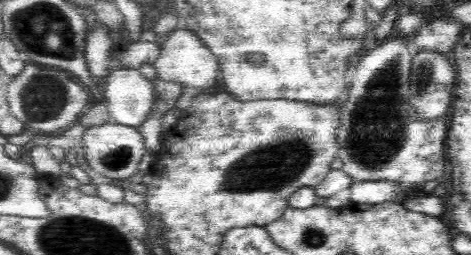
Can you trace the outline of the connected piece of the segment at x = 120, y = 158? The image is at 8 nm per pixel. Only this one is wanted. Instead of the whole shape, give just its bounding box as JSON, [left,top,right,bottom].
[79,124,147,180]

